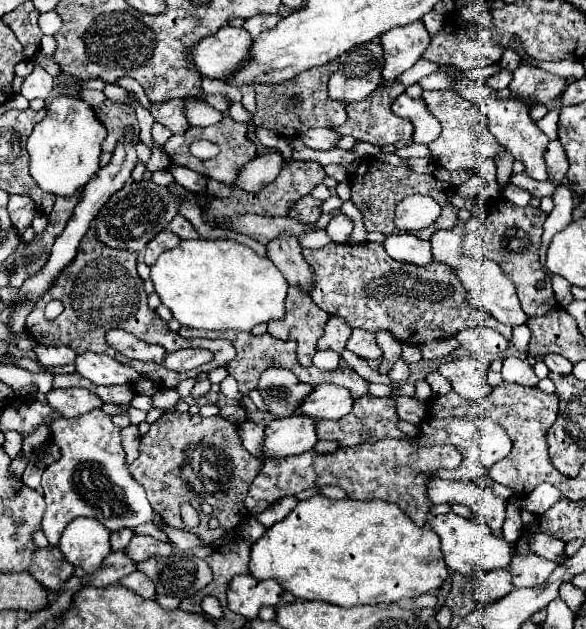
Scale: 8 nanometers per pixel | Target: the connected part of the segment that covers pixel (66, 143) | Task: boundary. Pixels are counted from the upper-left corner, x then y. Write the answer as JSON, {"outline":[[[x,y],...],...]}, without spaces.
{"outline":[[[66,96],[52,100],[48,106],[48,116],[36,124],[26,144],[32,178],[44,192],[56,196],[74,196],[98,174],[104,138],[106,128],[102,128],[94,116],[94,110],[86,102]]]}

